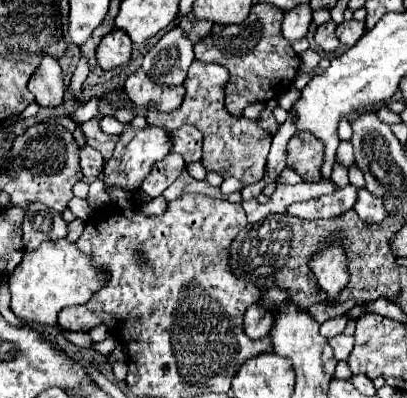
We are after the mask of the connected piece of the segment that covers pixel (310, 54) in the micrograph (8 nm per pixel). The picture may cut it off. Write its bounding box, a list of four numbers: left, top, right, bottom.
[301,50,321,72]

